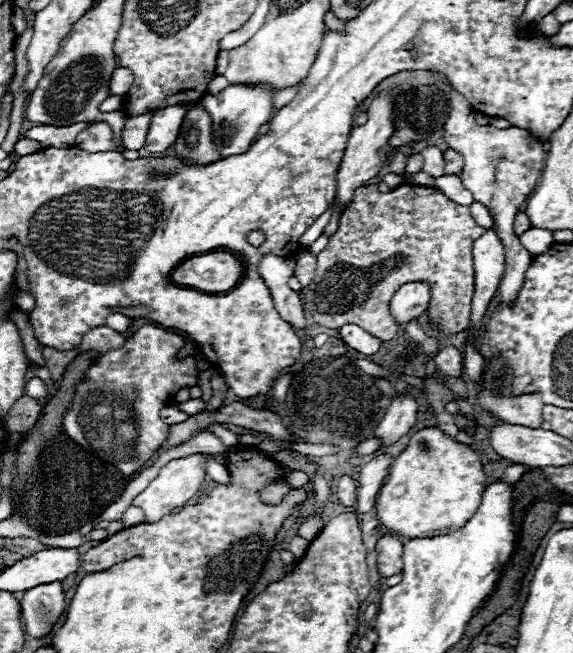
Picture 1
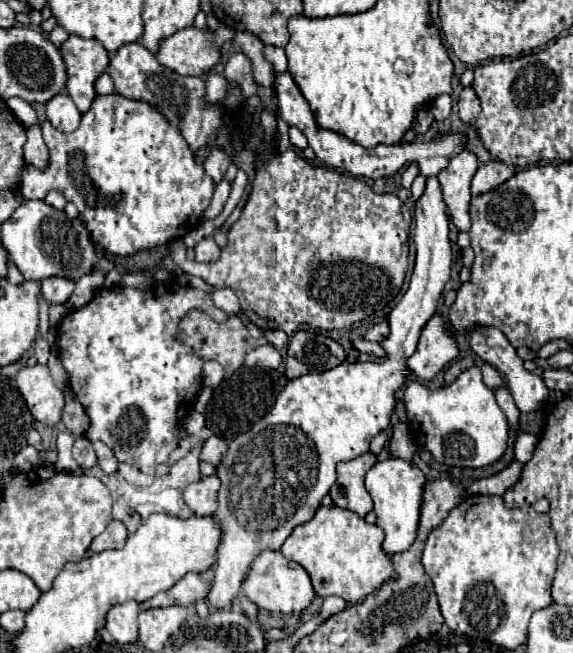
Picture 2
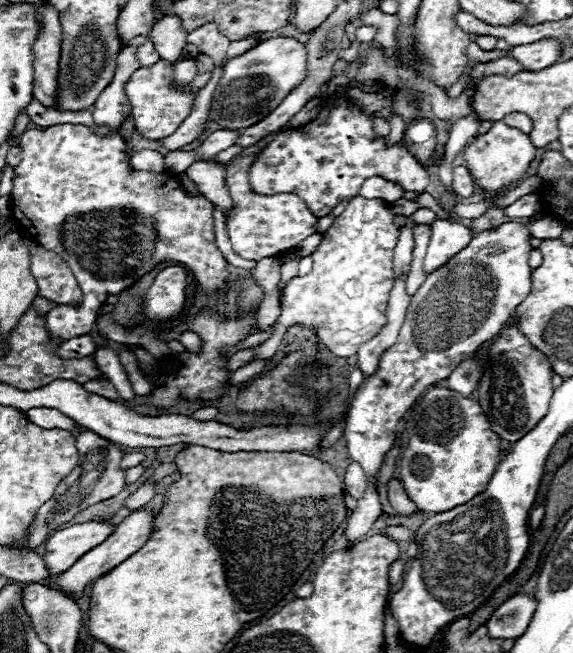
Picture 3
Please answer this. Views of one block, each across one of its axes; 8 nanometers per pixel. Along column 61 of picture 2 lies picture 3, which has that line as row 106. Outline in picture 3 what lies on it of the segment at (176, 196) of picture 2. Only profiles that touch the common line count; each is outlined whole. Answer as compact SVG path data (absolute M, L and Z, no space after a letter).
M158 60L152 68L138 68L132 78L126 82L124 92L126 98L132 106L132 116L136 122L136 130L140 132L140 136L148 138L148 140L162 140L170 134L176 132L176 128L188 118L188 114L192 112L192 102L194 102L194 94L188 92L178 92L172 90L168 84L170 80L178 80L178 82L192 82L196 76L196 64L194 60L178 60L174 68L170 68L168 62Z

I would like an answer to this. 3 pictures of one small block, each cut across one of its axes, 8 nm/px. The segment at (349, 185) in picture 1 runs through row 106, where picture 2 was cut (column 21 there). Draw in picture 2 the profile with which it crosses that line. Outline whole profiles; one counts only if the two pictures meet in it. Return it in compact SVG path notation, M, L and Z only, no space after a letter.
M36 364L32 368L22 368L16 374L16 386L22 392L28 410L32 416L48 426L54 426L60 422L62 408L64 408L64 394L54 384L48 366Z

